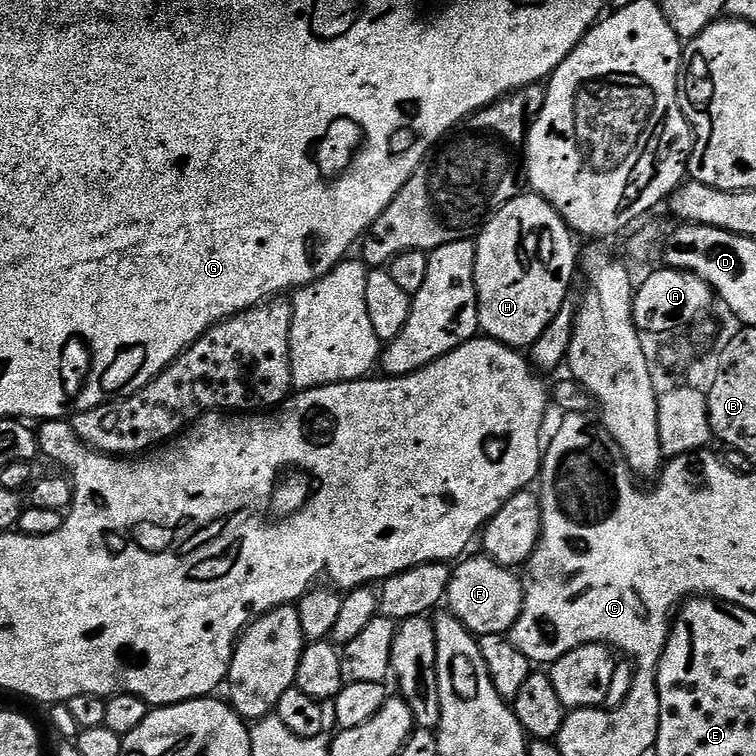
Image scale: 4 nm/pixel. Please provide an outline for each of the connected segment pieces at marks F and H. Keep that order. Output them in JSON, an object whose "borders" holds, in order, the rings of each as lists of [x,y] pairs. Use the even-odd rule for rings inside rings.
{"borders":[[[[483,554],[471,556],[461,559],[452,568],[446,597],[447,609],[452,615],[458,617],[477,638],[511,633],[512,627],[516,625],[516,619],[522,614],[526,595],[526,588],[521,577],[519,580],[513,569],[503,568],[501,564],[488,556]]],[[[521,194],[487,217],[475,242],[480,332],[510,348],[531,349],[542,330],[554,322],[554,314],[562,310],[562,302],[571,293],[572,279],[577,279],[578,248],[576,252],[572,229],[543,196]]]]}

